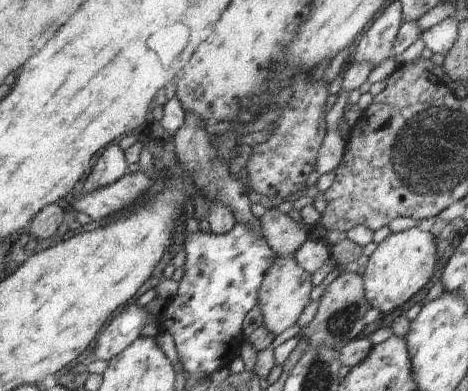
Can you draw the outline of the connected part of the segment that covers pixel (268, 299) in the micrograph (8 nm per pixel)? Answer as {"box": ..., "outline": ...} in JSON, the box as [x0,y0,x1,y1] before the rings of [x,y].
{"box":[258,257,316,337],"outline":[[[277,257],[266,271],[258,289],[258,305],[262,313],[262,326],[275,337],[297,323],[303,308],[316,295],[311,285],[311,274],[307,273],[293,257]]]}

